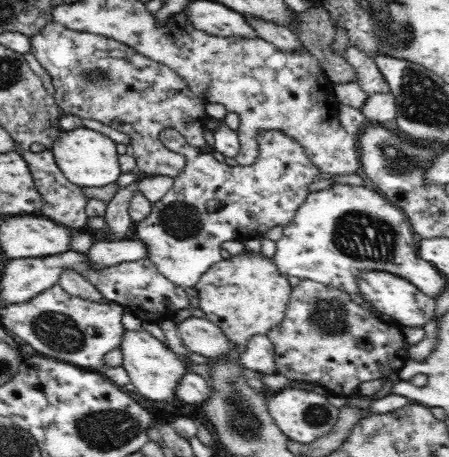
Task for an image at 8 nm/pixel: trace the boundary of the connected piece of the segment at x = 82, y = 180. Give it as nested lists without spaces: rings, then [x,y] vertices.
[[[77,127],[70,131],[61,131],[51,151],[63,175],[80,188],[92,186],[100,188],[115,183],[123,173],[115,143],[100,132],[87,127]]]

